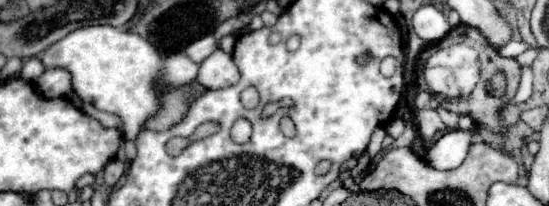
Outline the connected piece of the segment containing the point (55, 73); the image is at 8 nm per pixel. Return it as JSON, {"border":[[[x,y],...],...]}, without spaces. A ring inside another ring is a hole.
{"border":[[[60,67],[46,69],[44,75],[36,79],[36,87],[40,89],[40,93],[52,95],[52,97],[70,97],[74,91],[70,71],[60,69]]]}

